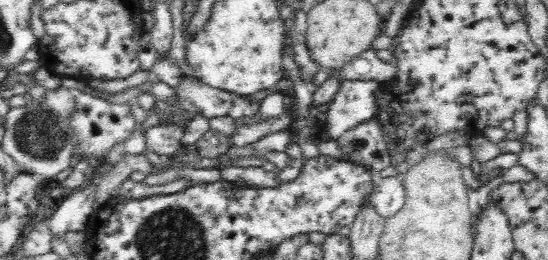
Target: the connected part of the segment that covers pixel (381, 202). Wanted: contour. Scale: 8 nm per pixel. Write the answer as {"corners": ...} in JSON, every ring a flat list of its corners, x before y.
{"corners":[[390,173,379,176,369,199,379,215,391,217,405,204,403,182]]}

